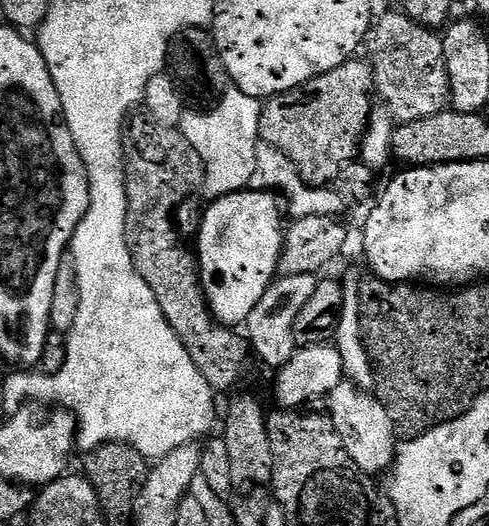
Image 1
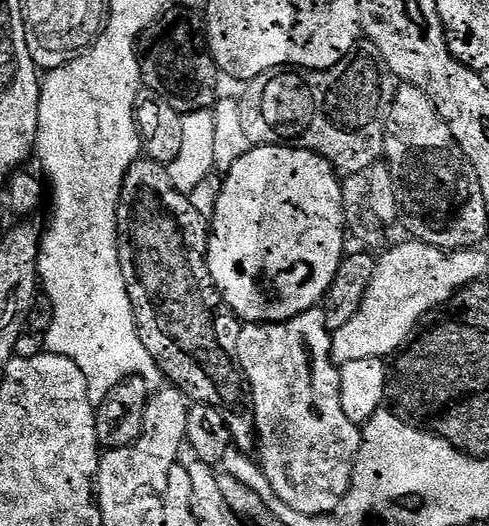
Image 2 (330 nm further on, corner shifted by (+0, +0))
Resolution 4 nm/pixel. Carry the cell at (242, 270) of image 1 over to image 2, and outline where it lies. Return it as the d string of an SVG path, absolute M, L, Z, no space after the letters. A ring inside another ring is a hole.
M261 144L259 146L249 147L246 154L242 154L242 158L238 158L238 162L234 162L232 168L227 169L226 175L228 176L224 180L224 185L220 188L220 193L216 196L216 209L210 212L210 235L208 238L208 269L212 275L212 280L216 284L216 288L220 291L220 296L237 317L244 322L255 322L257 324L276 324L280 320L289 320L294 318L298 314L302 314L306 310L317 307L323 301L324 295L328 293L328 287L330 282L334 282L334 274L338 274L338 266L340 261L344 259L346 255L346 247L344 248L344 236L346 240L346 225L344 222L344 203L342 202L342 190L340 189L341 177L338 175L335 168L332 167L331 162L326 158L322 158L317 152L308 152L304 148L293 148L291 146L285 146L283 144Z

